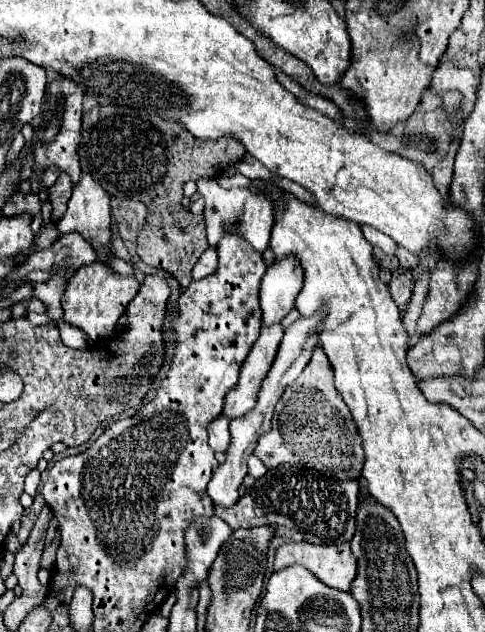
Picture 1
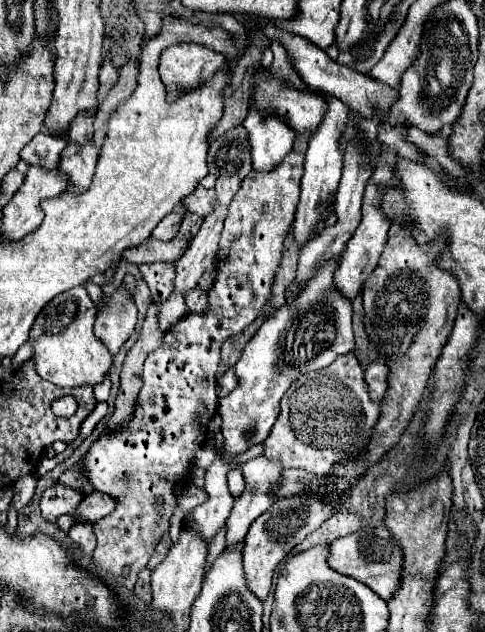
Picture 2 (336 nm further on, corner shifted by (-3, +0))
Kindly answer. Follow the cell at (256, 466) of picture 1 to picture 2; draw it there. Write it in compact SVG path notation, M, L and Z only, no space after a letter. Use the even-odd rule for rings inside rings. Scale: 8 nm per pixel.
M255 457L255 459L245 461L241 465L241 469L243 469L243 477L245 477L245 491L243 491L241 497L234 503L231 515L227 519L227 547L235 545L235 541L241 541L247 535L251 523L271 507L271 503L277 497L277 489L281 487L283 467L275 459Z

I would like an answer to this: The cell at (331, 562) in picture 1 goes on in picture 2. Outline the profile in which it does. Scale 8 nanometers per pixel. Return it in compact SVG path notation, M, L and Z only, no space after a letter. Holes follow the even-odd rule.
M385 527L361 529L361 531L355 531L351 535L345 535L341 539L335 539L331 543L329 565L347 577L359 579L369 589L373 589L381 599L389 601L401 583L403 549L401 549L399 541Z

